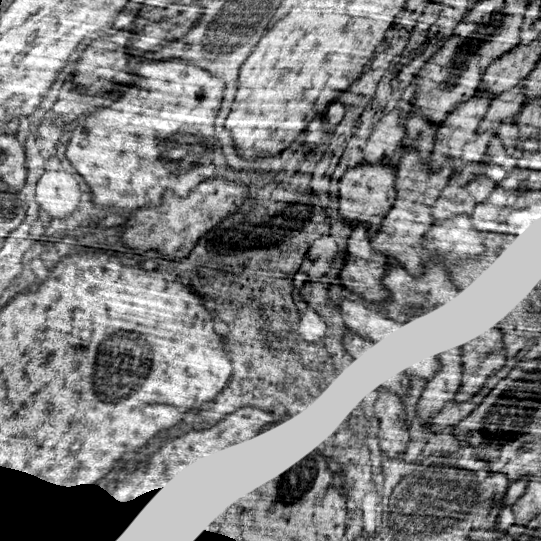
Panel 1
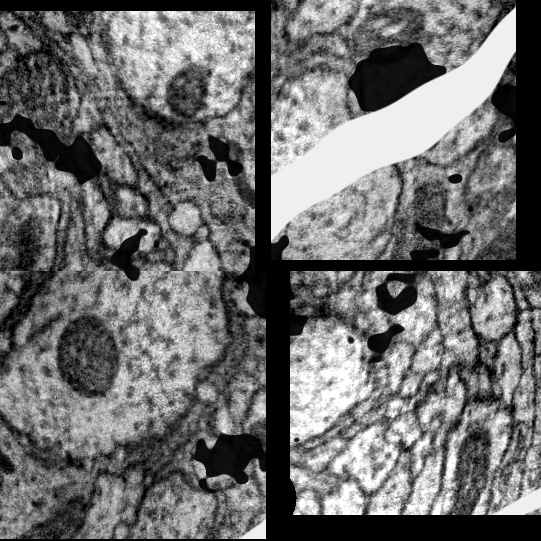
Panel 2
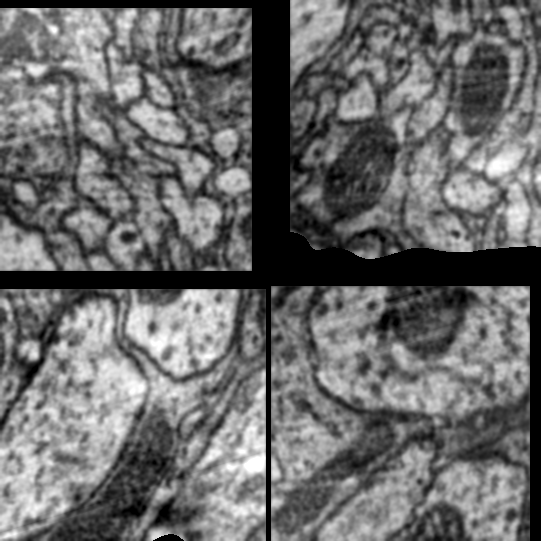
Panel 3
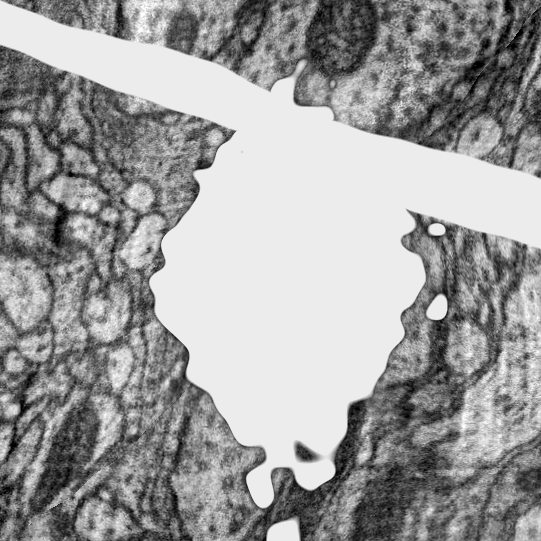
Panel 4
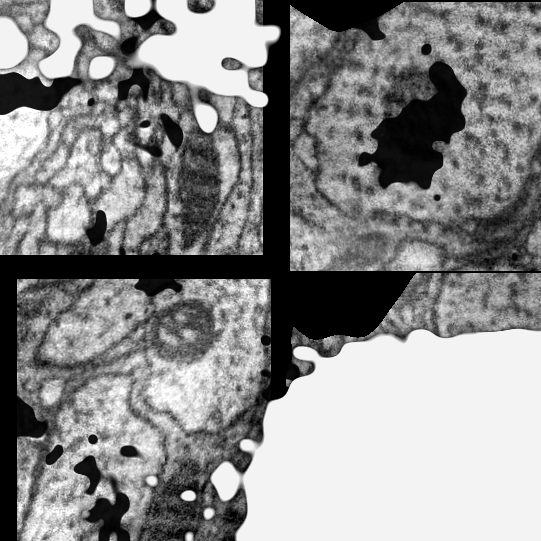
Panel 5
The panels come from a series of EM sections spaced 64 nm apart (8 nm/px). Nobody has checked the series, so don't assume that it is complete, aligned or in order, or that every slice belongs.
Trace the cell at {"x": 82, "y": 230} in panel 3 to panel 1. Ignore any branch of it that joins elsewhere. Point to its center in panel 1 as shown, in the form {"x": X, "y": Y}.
{"x": 485, "y": 219}

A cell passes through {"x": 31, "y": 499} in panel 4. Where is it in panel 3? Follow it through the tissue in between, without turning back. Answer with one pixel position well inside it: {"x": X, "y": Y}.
{"x": 489, "y": 68}

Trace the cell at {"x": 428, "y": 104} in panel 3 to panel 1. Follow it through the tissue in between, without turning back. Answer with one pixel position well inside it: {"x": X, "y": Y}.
{"x": 511, "y": 69}

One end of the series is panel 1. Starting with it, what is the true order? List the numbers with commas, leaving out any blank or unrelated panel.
1, 2, 4, 5, 3

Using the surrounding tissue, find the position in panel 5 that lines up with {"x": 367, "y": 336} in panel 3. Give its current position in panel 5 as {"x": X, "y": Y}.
{"x": 363, "y": 147}

